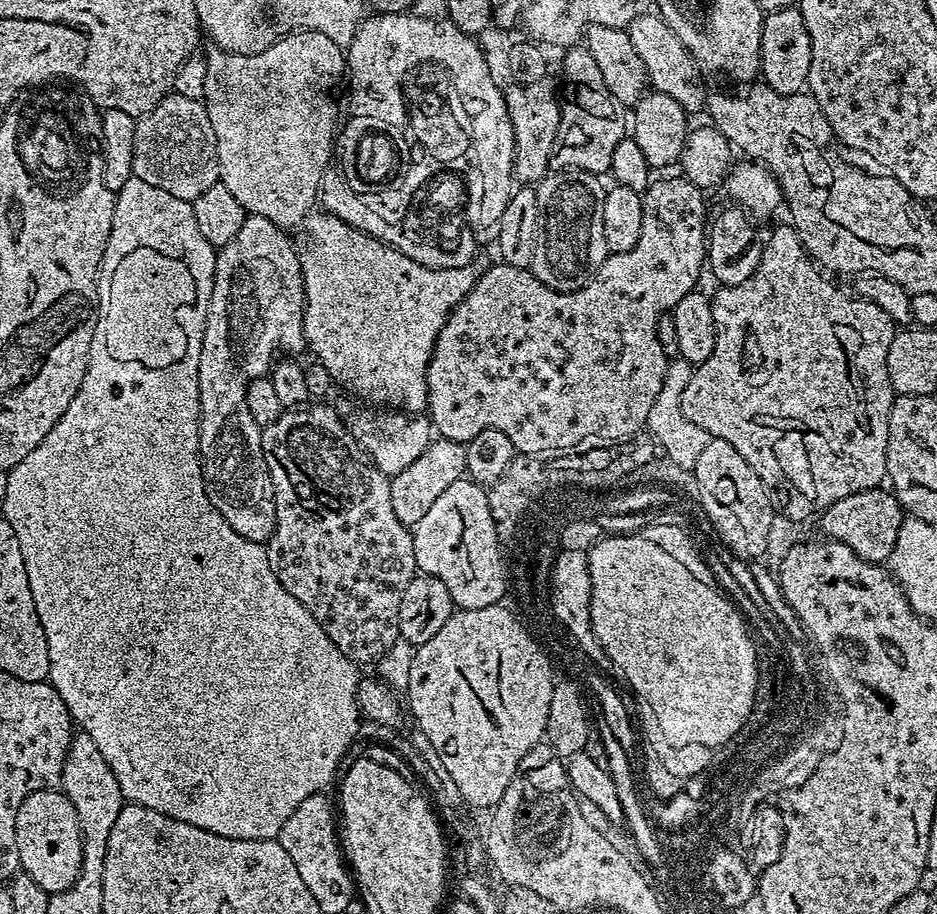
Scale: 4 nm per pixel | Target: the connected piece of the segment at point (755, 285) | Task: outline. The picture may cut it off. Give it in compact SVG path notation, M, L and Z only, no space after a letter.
M791 223L788 224L778 225L773 230L772 237L767 237L762 262L758 266L758 270L754 270L754 274L750 278L746 278L746 282L720 286L717 287L717 292L714 292L712 309L719 328L714 354L710 354L710 358L706 358L706 362L695 365L690 382L682 396L682 406L686 418L690 418L690 422L705 428L709 437L735 444L769 477L772 475L776 479L777 486L784 491L785 514L792 520L804 520L807 516L814 515L813 517L815 517L817 514L823 513L824 509L842 498L850 498L850 494L881 487L889 475L890 425L894 389L888 373L888 355L892 339L896 337L898 331L898 324L882 306L876 304L872 299L852 300L850 293L843 292L834 281L827 280L827 278L832 278L825 275L814 263L806 247L805 237Z

